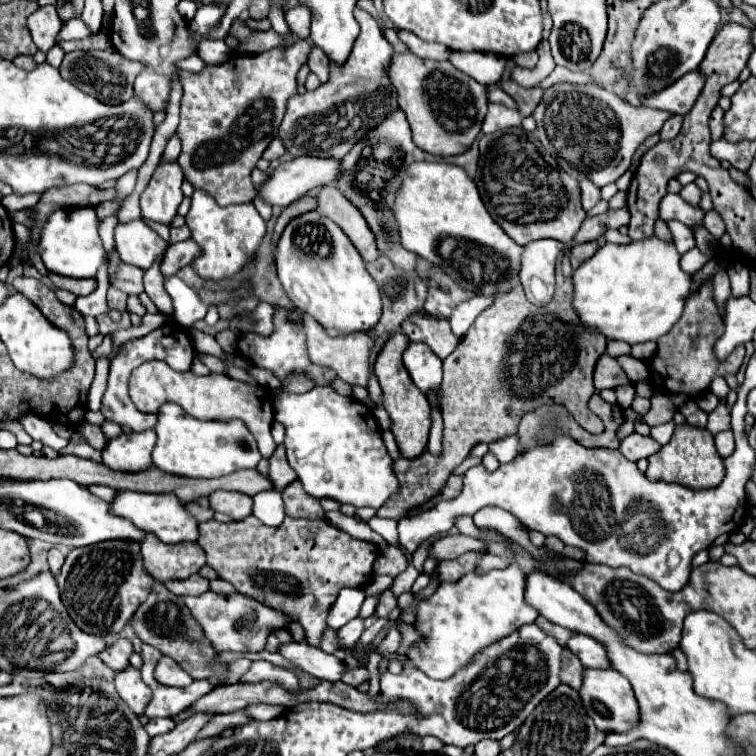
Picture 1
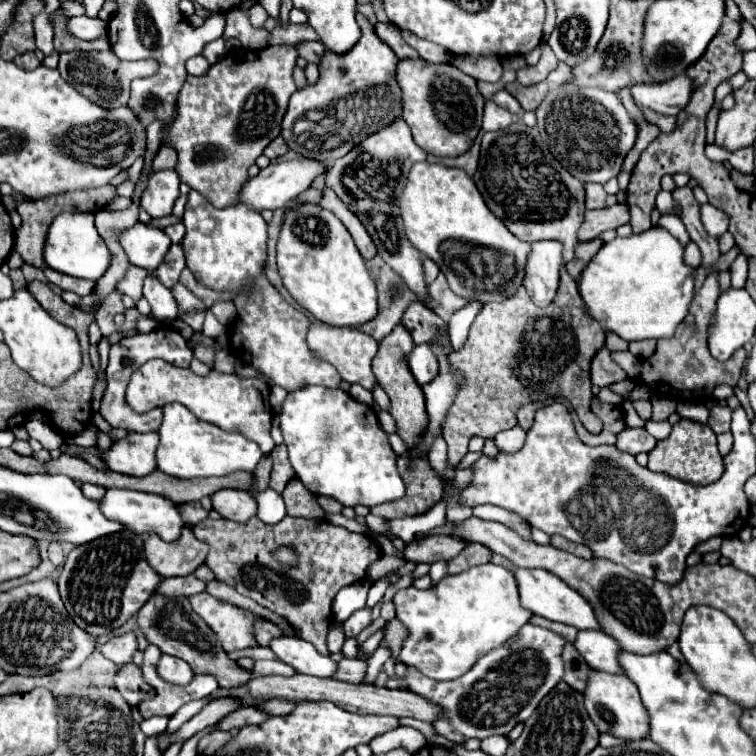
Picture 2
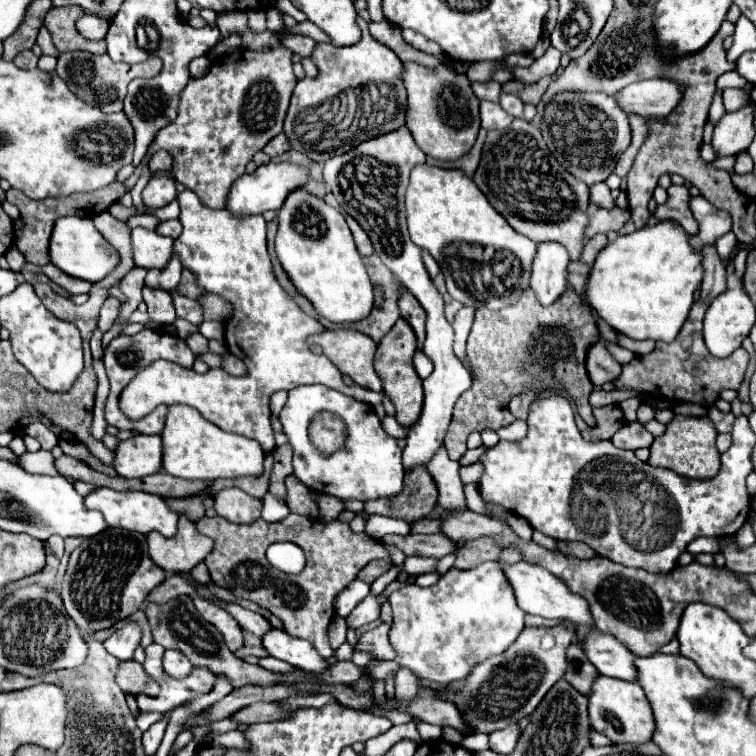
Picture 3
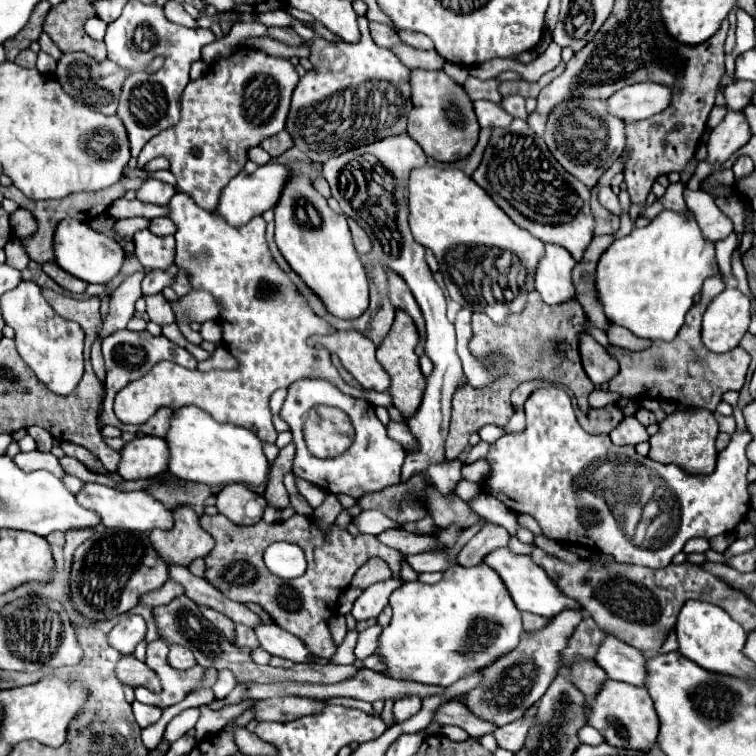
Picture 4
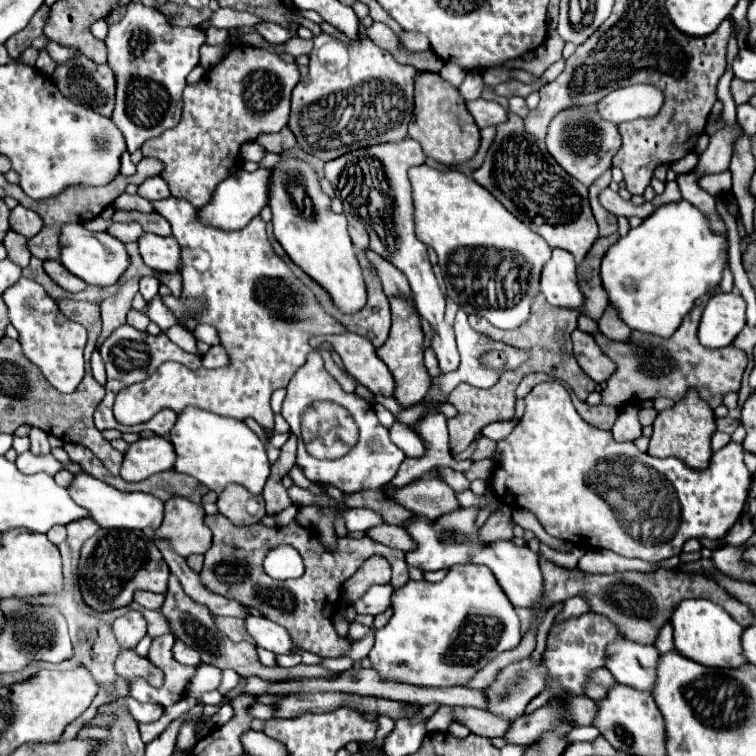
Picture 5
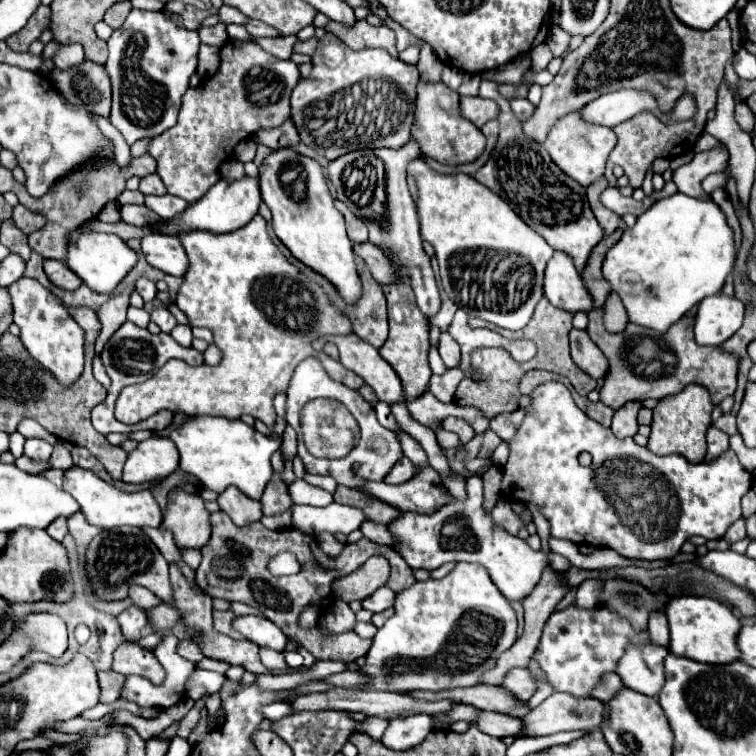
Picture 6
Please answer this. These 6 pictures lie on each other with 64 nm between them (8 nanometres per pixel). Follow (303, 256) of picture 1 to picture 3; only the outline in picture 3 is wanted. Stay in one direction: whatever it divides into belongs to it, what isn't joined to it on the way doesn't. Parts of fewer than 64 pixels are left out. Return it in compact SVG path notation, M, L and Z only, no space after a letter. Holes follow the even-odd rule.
M306 188L290 192L278 210L276 254L296 288L330 322L358 322L372 310L374 294L362 256L358 254L344 216Z

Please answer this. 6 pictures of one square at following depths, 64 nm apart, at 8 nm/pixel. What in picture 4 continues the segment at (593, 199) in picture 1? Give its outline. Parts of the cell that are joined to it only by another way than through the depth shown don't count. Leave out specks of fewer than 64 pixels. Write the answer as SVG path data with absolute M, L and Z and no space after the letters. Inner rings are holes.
M608 186L600 188L600 190L598 190L598 200L600 200L600 204L602 204L606 210L610 210L612 214L616 214L616 216L622 214L620 200L618 200L618 196L612 192L612 188L608 188Z

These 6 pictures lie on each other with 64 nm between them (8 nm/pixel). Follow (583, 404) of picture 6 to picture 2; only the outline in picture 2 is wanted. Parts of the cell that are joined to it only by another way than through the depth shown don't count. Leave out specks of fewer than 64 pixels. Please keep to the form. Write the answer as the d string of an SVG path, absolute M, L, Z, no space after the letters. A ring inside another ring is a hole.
M596 398L592 400L592 412L604 422L604 428L600 434L592 434L584 428L584 424L580 424L578 416L572 412L572 422L574 422L574 428L580 436L580 440L584 444L590 444L590 446L600 446L600 444L614 444L616 442L616 434L622 432L626 428L626 422L624 422L624 410L620 406L614 406L614 404L600 404Z

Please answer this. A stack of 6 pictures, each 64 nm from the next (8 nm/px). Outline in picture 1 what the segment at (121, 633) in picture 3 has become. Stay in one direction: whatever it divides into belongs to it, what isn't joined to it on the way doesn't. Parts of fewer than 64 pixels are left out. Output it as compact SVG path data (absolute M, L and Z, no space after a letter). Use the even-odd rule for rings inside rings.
M120 638L120 640L116 640L114 644L110 644L104 652L100 652L98 656L112 668L112 670L116 670L116 672L120 672L120 670L124 670L124 668L128 668L128 660L130 660L130 654L134 652L134 648L132 648L132 642L130 640L126 640L126 638Z

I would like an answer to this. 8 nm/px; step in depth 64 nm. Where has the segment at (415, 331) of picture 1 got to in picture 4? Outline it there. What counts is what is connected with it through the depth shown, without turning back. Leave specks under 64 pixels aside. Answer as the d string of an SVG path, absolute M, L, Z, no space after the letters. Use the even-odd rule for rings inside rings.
M390 268L386 272L388 272L388 296L390 296L390 300L396 308L406 310L414 318L414 322L418 326L418 332L420 332L420 344L418 344L416 352L422 354L424 352L424 342L426 342L425 320L422 318L422 312L420 312L420 308L418 308L418 304L412 296L408 284L404 284L404 280L400 280L400 276L396 276L396 272L390 272Z

